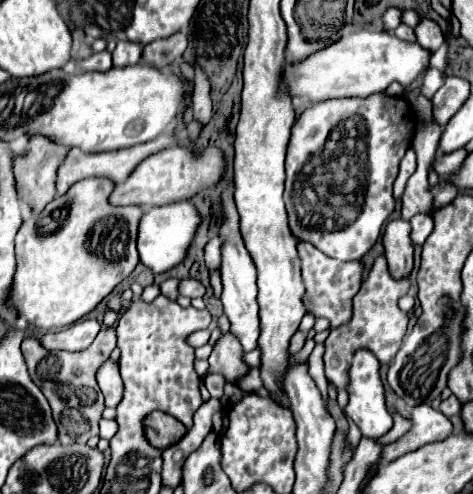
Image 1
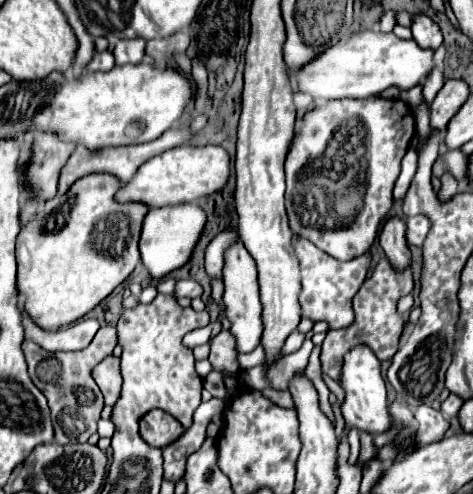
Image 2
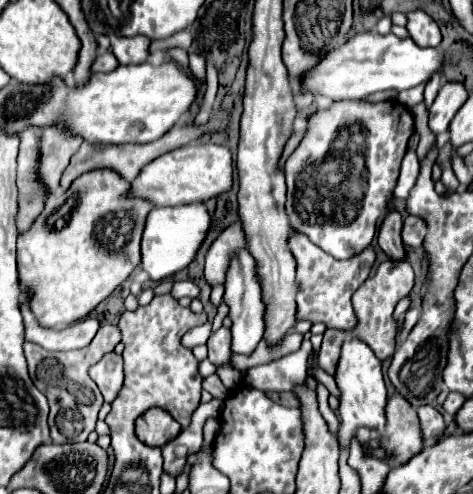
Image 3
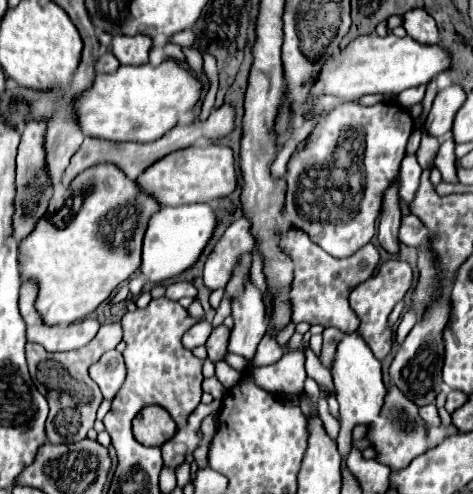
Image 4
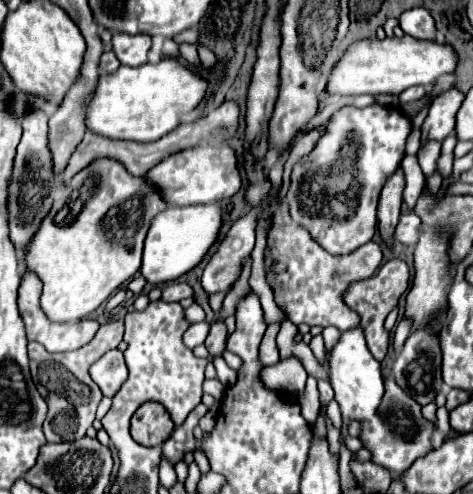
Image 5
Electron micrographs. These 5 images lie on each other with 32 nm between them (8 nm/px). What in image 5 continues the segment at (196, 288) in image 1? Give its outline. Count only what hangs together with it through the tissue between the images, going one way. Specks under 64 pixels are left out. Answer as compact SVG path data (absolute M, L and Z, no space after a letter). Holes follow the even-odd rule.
M180 282L180 284L168 284L168 286L164 288L162 300L168 300L168 302L180 302L182 298L188 298L188 296L194 296L192 286Z

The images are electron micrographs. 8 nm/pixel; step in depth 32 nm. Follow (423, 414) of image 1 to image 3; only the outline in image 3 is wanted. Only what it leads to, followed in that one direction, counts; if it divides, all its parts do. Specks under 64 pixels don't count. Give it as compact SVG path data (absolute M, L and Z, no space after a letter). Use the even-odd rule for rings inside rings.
M420 406L416 410L418 414L418 420L420 420L420 430L424 432L424 442L430 440L434 434L440 438L442 432L446 430L446 422L442 418L442 414L434 408L434 406Z

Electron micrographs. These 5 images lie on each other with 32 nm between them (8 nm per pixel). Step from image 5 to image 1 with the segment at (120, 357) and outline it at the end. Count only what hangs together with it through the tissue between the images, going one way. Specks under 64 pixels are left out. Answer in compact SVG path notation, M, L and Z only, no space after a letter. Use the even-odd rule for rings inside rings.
M108 360L98 370L96 378L98 378L98 386L100 386L100 390L106 398L106 406L116 408L120 404L122 392L124 392L124 384L122 384L122 378L120 378L120 372L118 372L118 364Z

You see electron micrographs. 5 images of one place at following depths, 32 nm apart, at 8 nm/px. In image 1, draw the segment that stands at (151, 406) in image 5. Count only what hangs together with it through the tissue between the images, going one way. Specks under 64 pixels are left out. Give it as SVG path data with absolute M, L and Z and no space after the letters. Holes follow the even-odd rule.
M152 412L148 420L144 420L144 428L146 428L148 442L158 450L176 444L188 432L182 422L168 416L166 412Z

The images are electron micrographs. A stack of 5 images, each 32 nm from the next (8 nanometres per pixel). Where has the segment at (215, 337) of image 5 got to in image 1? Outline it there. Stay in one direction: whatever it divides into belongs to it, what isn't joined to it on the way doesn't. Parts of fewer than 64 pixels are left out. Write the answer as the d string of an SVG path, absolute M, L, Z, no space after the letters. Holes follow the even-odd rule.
M224 334L218 344L214 346L210 358L208 358L208 372L220 372L226 382L230 384L240 384L240 380L252 370L246 362L244 362L244 350L240 346L240 342L236 340L236 336L232 334Z

